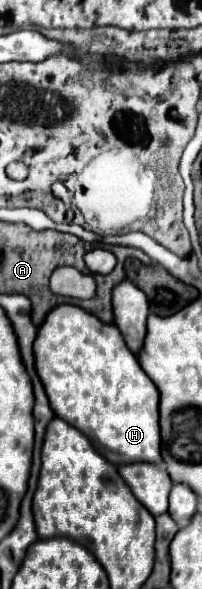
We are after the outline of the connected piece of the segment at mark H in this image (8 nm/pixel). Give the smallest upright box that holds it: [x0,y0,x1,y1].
[34,304,160,464]

